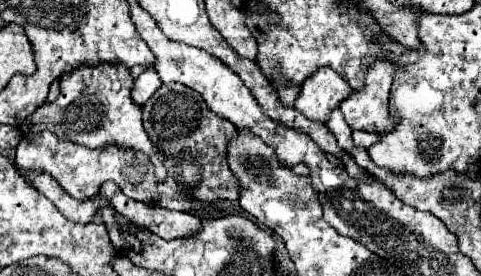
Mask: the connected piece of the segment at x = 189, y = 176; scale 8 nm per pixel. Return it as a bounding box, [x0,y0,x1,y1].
[16,130,200,212]

